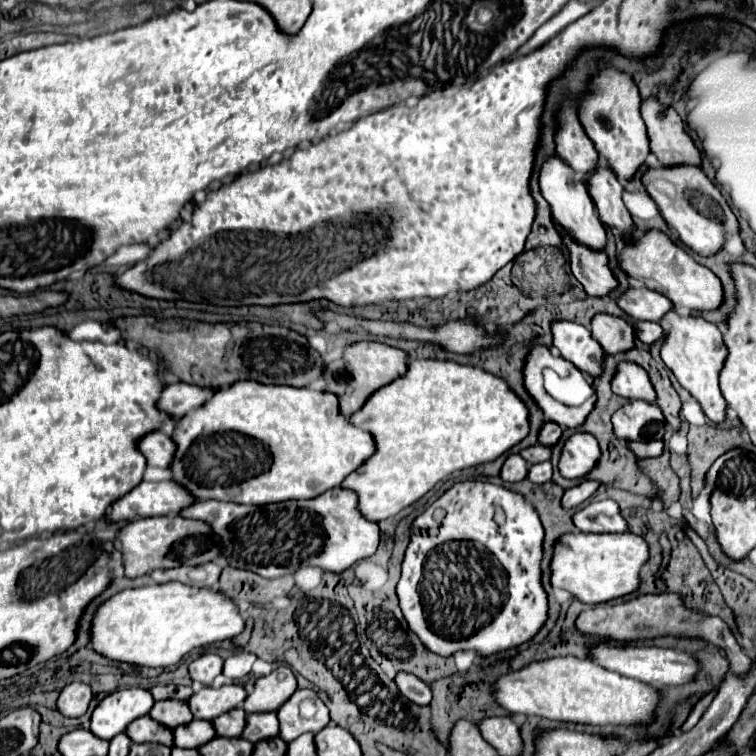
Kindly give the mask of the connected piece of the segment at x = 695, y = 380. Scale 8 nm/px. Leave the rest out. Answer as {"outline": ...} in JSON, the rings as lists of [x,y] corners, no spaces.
{"outline":[[[674,308],[662,316],[668,326],[664,328],[660,358],[668,370],[676,376],[676,380],[700,402],[704,414],[712,422],[722,422],[726,416],[726,400],[718,386],[718,372],[726,360],[726,346],[722,342],[720,330],[704,320],[702,316],[682,316]]]}

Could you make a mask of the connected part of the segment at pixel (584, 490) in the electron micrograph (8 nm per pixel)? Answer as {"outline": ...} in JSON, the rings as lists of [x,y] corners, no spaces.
{"outline":[[[584,478],[580,484],[576,484],[576,486],[572,486],[572,488],[568,488],[566,492],[564,492],[564,498],[562,498],[562,506],[564,508],[576,508],[576,506],[580,506],[582,502],[586,502],[596,490],[598,490],[598,480],[588,480],[588,478]]]}

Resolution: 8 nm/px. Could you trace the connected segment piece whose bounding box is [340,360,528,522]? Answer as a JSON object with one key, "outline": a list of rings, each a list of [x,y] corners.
{"outline":[[[408,360],[406,374],[400,376],[400,380],[378,388],[348,422],[374,436],[376,454],[350,472],[340,486],[356,492],[358,510],[362,510],[366,520],[380,522],[422,498],[436,482],[452,472],[496,460],[518,444],[528,434],[528,408],[514,396],[502,378],[488,374],[482,368],[448,360]]]}

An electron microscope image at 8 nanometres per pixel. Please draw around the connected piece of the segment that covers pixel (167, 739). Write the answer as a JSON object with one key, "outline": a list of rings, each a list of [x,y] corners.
{"outline":[[[142,716],[140,720],[132,720],[130,730],[126,730],[126,736],[132,742],[138,742],[138,744],[142,744],[142,742],[158,742],[158,744],[172,746],[172,730],[158,724],[150,716]]]}

